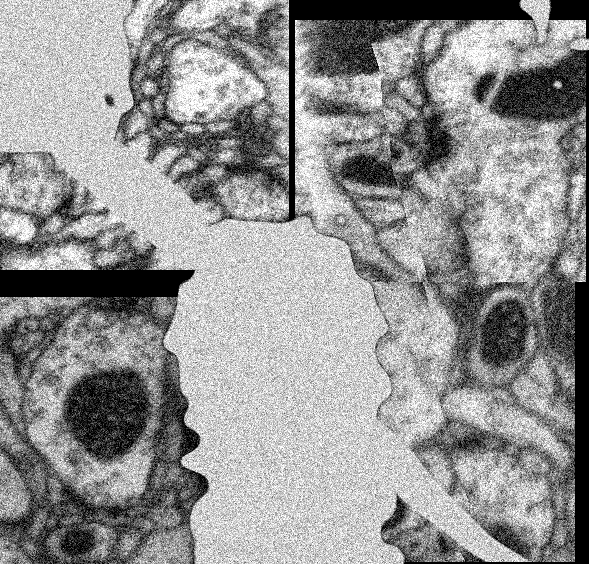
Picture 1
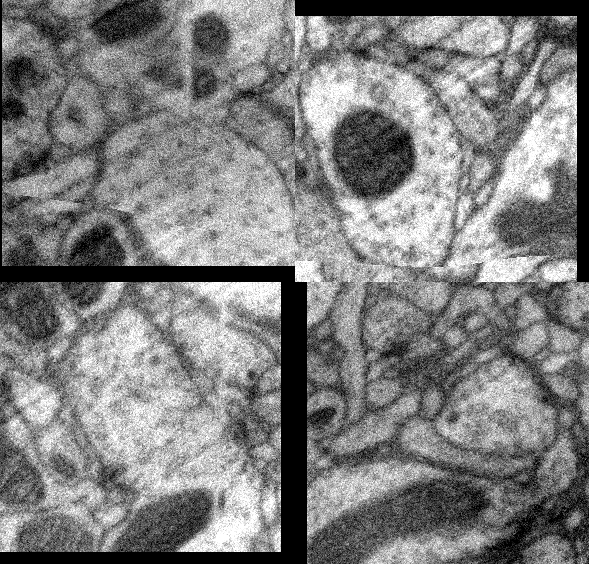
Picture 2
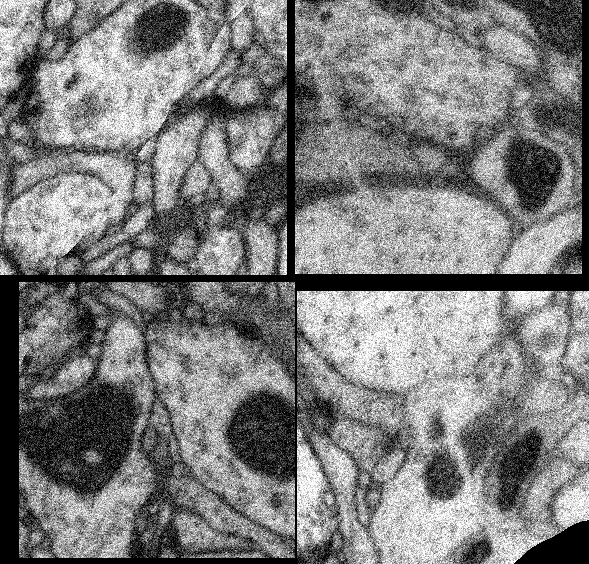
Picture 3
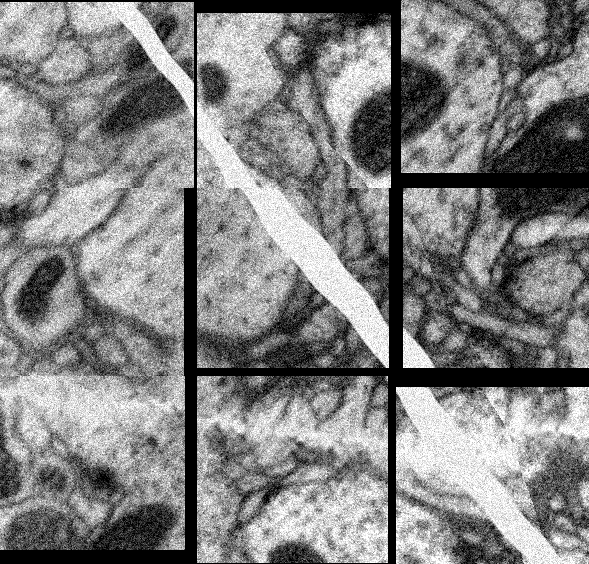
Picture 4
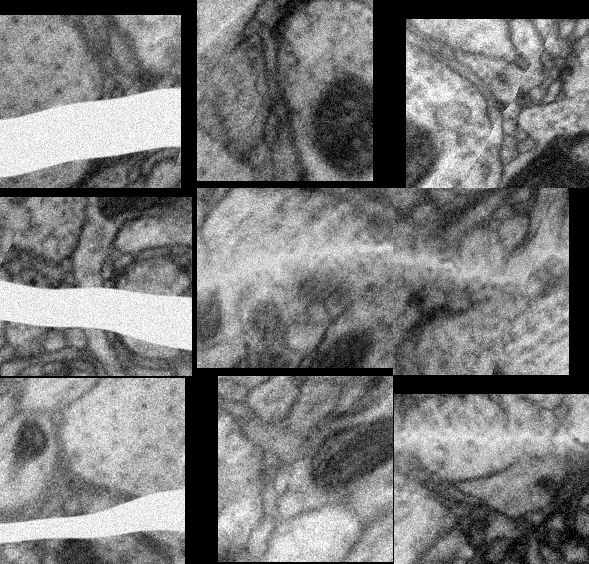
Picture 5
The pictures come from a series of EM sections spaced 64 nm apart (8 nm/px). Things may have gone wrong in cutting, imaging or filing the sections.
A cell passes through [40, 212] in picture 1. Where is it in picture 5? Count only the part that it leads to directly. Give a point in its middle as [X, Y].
[156, 285]

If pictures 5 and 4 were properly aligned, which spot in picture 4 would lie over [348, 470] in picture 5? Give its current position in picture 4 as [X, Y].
[130, 123]

